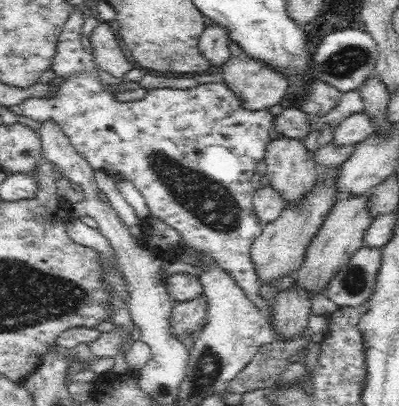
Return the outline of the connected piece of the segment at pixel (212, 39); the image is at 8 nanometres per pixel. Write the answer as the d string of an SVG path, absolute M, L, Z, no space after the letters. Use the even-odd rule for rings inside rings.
M213 23L202 31L198 40L198 49L210 61L212 67L219 68L230 56L228 48L230 41L230 35L226 33L226 29Z

